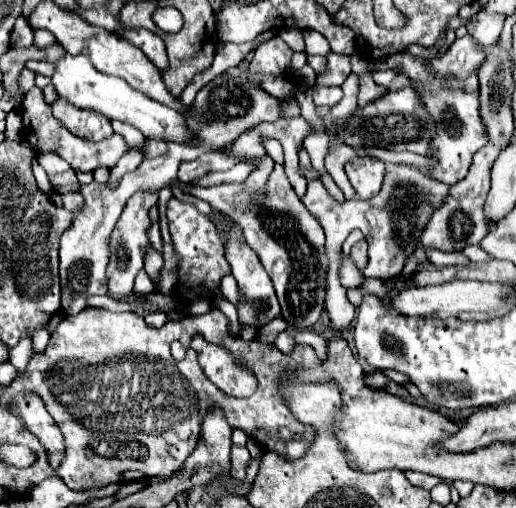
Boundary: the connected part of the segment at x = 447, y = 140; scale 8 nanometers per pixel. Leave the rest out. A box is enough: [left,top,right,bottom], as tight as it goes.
[420,88,488,184]

